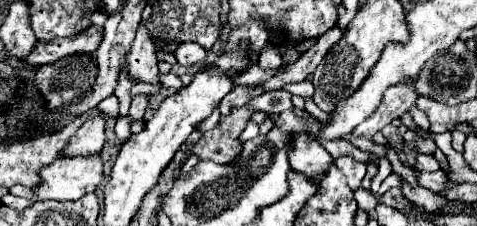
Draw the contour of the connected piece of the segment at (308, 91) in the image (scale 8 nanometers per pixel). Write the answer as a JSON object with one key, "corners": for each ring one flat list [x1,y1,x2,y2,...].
{"corners":[[300,81,300,83,290,83,290,85,284,85,282,89,284,89,284,91,290,91,292,95,300,95,300,97,304,97,304,99,312,97,312,93,314,93,314,85,312,85,310,81]]}

